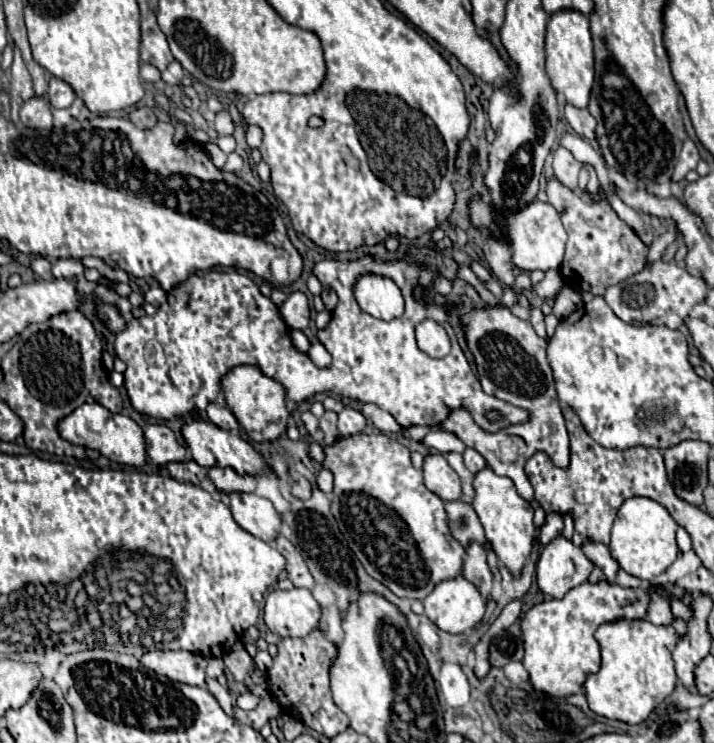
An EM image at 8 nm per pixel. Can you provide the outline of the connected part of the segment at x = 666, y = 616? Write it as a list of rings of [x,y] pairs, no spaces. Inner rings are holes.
[[[651,585],[651,595],[653,595],[653,603],[649,603],[649,611],[645,613],[645,619],[655,625],[671,625],[673,613],[669,609],[669,601],[657,595],[657,585]]]

